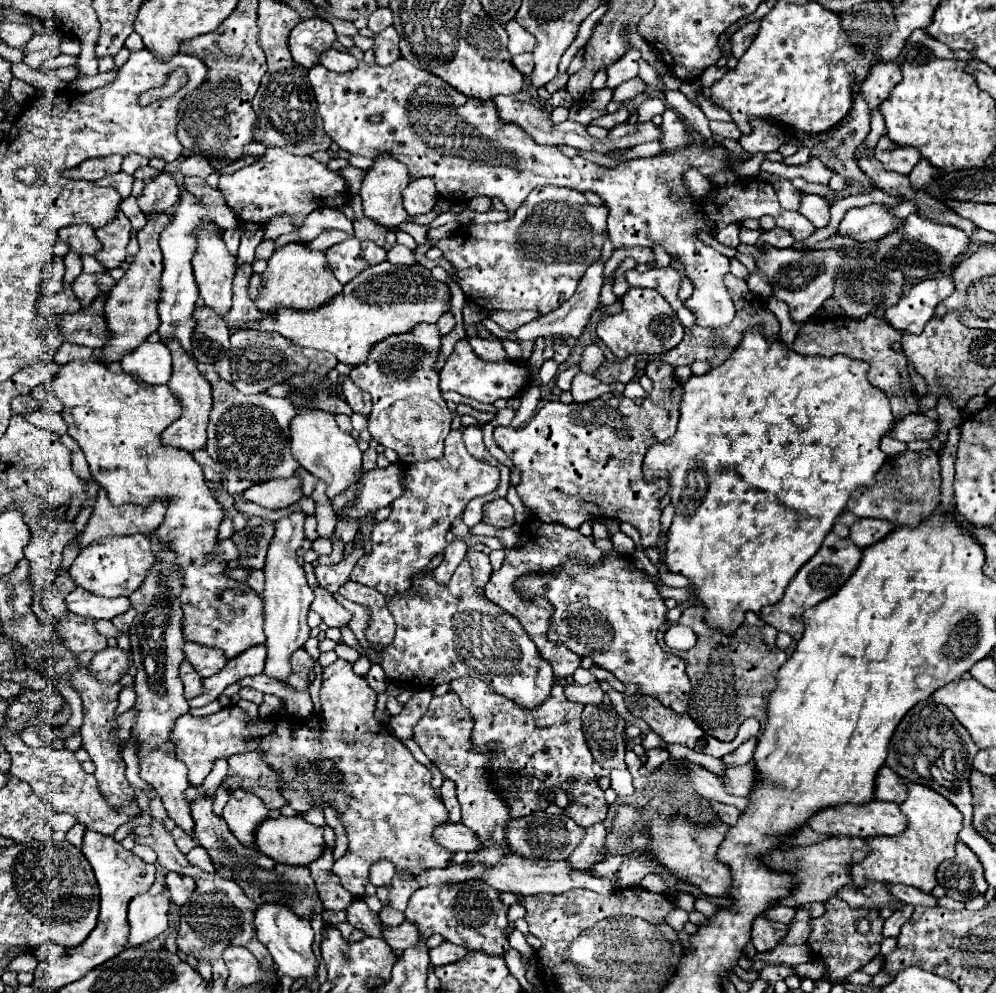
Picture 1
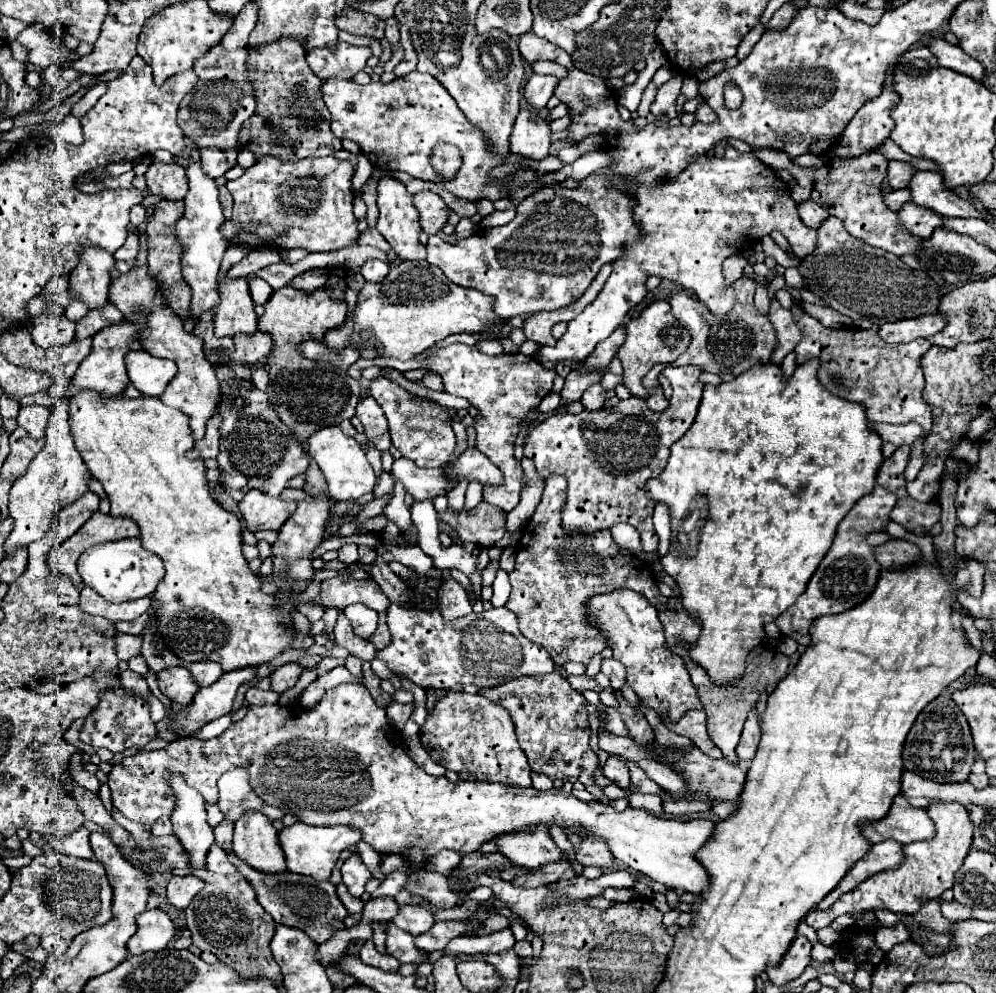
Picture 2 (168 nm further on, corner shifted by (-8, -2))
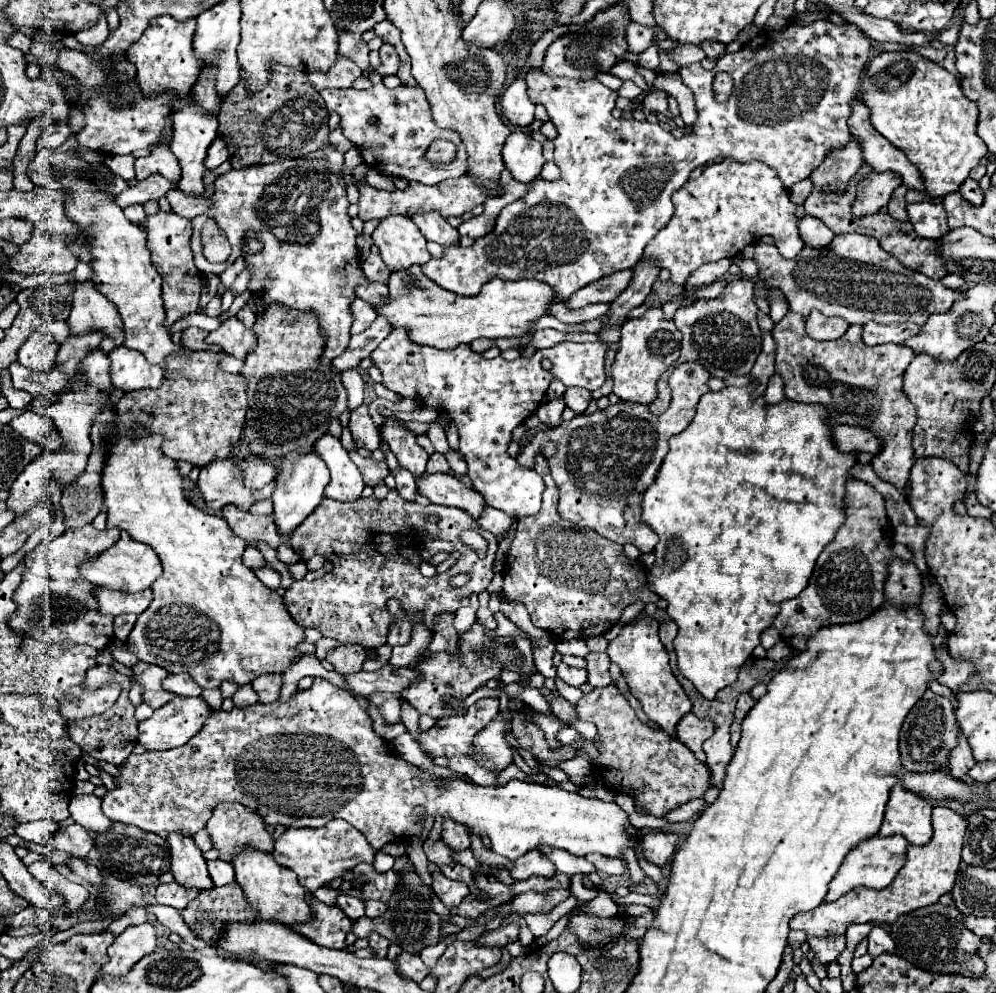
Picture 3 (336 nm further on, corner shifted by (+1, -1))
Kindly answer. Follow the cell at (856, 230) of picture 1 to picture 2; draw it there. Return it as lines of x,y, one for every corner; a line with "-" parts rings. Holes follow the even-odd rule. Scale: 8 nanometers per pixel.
906,202
898,212
898,218
902,222
902,230
910,230
920,238
930,238
936,228
944,226
940,214
934,214
934,210
926,210
914,202

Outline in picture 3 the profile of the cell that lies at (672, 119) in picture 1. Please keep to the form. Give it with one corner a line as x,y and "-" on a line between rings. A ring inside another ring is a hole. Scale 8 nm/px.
817,19
807,25
789,23
785,29
773,31
773,39
767,35
757,35
739,51
719,57
711,71
705,71
701,63
679,69
681,79
695,95
699,113
693,131
681,139
675,139
671,133
663,131
659,123
615,119
612,110
618,93
607,89
597,79
583,81
549,77
541,67
531,67
525,77
529,97
531,101
545,105
549,119
557,127
557,137
553,139
553,161
565,177
559,177
557,181
539,179
523,199
509,203
499,213
491,233
477,239
471,247
445,247
443,257
431,257
423,265
423,273
439,287
457,295
475,295
481,291
481,285
487,283
487,277
537,279
553,289
553,303
565,303
577,289
613,271
633,269
637,265
645,245
661,227
669,223
669,217
673,217
671,193
689,179
689,173
695,167
707,165
707,161
719,161
721,157
731,157
741,163
755,159
775,169
787,189
797,181
807,179
831,149
843,147
849,141
851,133
847,119
851,117
851,101
861,99
861,73
871,61
873,51
873,39
861,33
857,25
835,25
829,19
-
717,71
727,71
735,81
735,91
723,105
715,101
711,89
713,75
-
555,183
557,203
551,201

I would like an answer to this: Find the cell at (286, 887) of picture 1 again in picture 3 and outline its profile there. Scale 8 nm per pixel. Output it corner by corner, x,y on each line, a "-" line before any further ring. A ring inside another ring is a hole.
313,893
307,895
309,907
311,907
311,921
307,923
291,923
287,927
291,927
295,933
301,933
303,937
307,937
309,941
323,945
323,947
333,947
333,949
345,949
345,935
351,931
353,921
349,921
349,917
345,917
345,913
341,913
341,909
337,909
337,905
327,905
321,903
319,899
315,899

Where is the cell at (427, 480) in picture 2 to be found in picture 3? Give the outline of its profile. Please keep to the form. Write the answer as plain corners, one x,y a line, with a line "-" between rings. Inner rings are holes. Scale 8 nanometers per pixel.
423,473
417,477
417,491
431,503
459,507
477,519
485,507
485,499
475,489
465,487
457,477
449,473

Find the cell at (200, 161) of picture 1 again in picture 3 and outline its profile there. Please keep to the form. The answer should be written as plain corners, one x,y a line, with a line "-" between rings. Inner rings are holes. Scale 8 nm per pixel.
217,137
213,141
213,145
209,145
209,153
205,157
205,169
217,169
227,159
229,159
227,145
225,145
225,141
221,137

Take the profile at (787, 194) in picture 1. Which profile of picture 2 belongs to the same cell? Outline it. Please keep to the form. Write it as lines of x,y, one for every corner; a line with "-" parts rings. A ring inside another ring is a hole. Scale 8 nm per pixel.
812,200
798,204
798,212
800,212
800,218
802,218
804,226
808,226
812,230
820,228
822,222
826,222
830,218
830,214
824,208
820,208
816,202
812,202

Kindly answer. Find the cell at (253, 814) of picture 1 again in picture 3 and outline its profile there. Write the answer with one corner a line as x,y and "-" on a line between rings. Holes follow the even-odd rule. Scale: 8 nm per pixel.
245,847
241,853
233,855
231,859
237,875
237,883
241,885
247,901
257,907
259,917
263,921
283,921
283,923
295,923
295,921
309,921
311,909
305,901
307,889
299,885
295,873
291,869
285,869
273,861
271,853
257,851
253,847

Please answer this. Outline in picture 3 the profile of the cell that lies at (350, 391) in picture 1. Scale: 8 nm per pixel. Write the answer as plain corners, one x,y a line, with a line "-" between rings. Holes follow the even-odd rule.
363,403
363,405
359,405
357,409
351,411
349,429
353,433
353,441
357,443
357,447
365,447
369,451
375,451
381,445
379,429
377,429
377,425
373,423
373,419
369,415
367,403

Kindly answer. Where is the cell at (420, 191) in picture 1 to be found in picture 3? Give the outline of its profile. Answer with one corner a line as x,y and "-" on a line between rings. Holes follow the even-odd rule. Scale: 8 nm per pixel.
415,213
413,223
419,227
419,231
423,233
423,237
427,241
435,241
443,247
447,245
457,245
459,243
459,233
455,227
451,227
447,223
445,217
441,217
441,213

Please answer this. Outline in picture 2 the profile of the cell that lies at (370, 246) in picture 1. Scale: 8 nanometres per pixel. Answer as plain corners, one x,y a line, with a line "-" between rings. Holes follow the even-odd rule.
368,260
360,268
360,274
364,276
366,282
384,282
388,272
390,272
390,266
388,262
382,262
382,260

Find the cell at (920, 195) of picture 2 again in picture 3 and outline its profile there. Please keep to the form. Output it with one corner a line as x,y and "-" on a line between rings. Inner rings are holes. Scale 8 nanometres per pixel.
853,101
849,129
851,129
851,135
859,137
863,157
869,165
875,167
877,173
883,173
883,171
899,173
907,189
925,191
925,185
921,185
921,173
917,173
917,167
905,157
905,153
889,145
889,141
885,141
885,137
881,137
877,129
873,129
873,125
869,123
869,109
861,101

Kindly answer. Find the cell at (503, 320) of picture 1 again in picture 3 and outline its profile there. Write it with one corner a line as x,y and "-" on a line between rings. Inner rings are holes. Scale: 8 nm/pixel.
623,269
623,271
615,271
611,275
605,275
593,283
581,287
579,291
575,291
565,301
565,307
581,309
589,303
611,303
629,285
629,279
631,279
631,269

